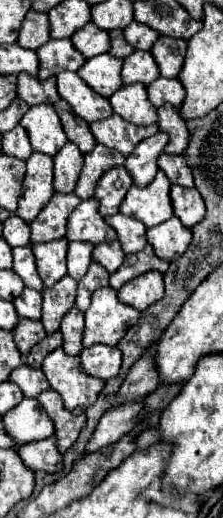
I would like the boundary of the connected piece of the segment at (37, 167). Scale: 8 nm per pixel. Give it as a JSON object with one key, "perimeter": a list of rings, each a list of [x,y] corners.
{"perimeter":[[[34,151],[26,161],[26,177],[22,183],[22,197],[18,201],[16,215],[30,223],[52,195],[52,157]]]}

